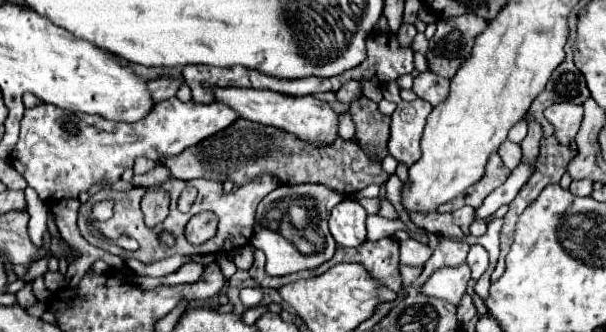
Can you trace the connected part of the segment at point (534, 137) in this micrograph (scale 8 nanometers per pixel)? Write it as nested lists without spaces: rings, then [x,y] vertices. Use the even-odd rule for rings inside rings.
[[[529,122],[529,134],[525,136],[525,140],[521,142],[523,148],[523,160],[525,164],[531,164],[531,168],[535,168],[537,164],[537,156],[539,156],[539,142],[541,142],[543,134],[537,122]]]

